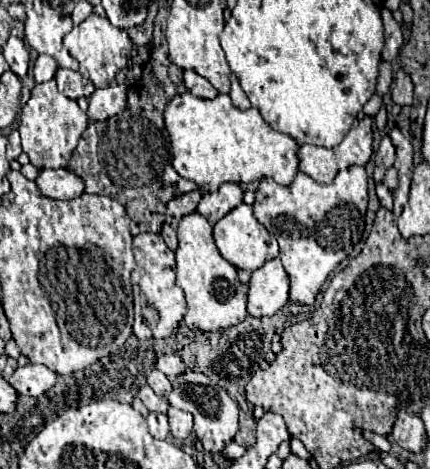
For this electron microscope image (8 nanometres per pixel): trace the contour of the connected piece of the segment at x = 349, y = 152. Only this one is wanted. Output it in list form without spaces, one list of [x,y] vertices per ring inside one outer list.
[[[364,116],[336,148],[318,148],[312,144],[298,146],[300,172],[308,174],[320,184],[330,184],[338,170],[352,164],[366,166],[372,156],[372,118]]]

